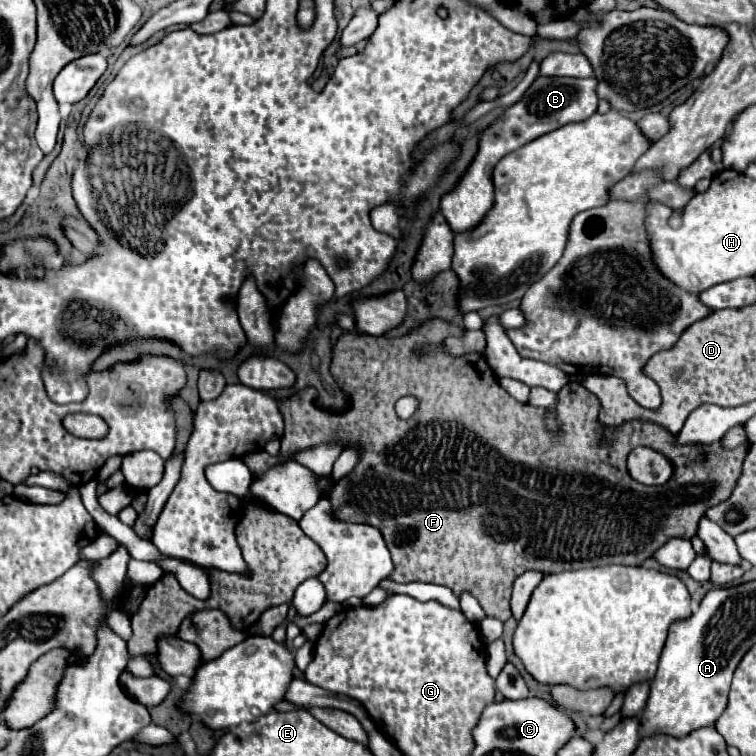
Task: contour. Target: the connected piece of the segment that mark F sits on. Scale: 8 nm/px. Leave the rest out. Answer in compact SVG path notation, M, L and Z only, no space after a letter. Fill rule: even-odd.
M441 319L427 321L423 327L401 339L345 333L333 345L331 375L347 401L341 407L321 407L317 403L317 389L303 389L281 401L285 433L281 437L279 455L263 459L263 451L255 451L241 457L241 461L249 467L253 477L261 477L269 467L293 461L297 451L333 441L341 441L345 447L357 445L361 461L353 471L335 481L327 493L333 515L341 521L365 523L381 531L395 565L393 575L389 575L391 581L445 585L457 597L461 593L471 593L487 615L503 623L511 617L509 599L513 581L525 571L549 575L613 563L637 567L669 539L691 539L697 533L705 511L723 503L733 493L733 487L741 477L741 465L749 443L735 449L725 449L721 443L677 447L673 443L675 435L669 435L665 427L649 421L629 421L619 427L619 433L609 447L601 447L597 439L599 399L577 381L567 383L559 391L557 417L563 433L553 437L543 425L545 411L513 399L491 377L491 367L483 355L449 357L439 349L427 355L415 355L415 347L419 345L441 347L443 335L461 333L463 329ZM405 395L415 395L421 401L419 411L407 421L399 419L395 413L397 399ZM637 443L655 443L655 451L667 453L675 467L669 483L645 487L629 477L625 459Z

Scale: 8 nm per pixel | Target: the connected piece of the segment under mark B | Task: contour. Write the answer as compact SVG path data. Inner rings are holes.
M537 77L535 83L527 89L523 99L511 105L497 121L491 125L479 143L479 153L465 177L459 181L451 193L444 195L440 205L443 217L447 219L453 233L465 233L475 229L483 215L493 207L493 169L495 165L509 155L511 151L527 145L529 141L551 133L567 123L585 121L597 111L597 79L571 79L571 77Z

